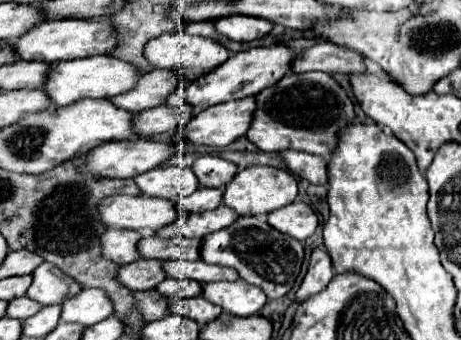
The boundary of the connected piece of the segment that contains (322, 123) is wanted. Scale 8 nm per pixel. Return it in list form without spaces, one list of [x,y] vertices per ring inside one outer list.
[[[294,73],[256,95],[258,111],[246,137],[262,151],[304,151],[330,159],[338,147],[338,133],[356,119],[354,103],[342,85],[326,73]]]

